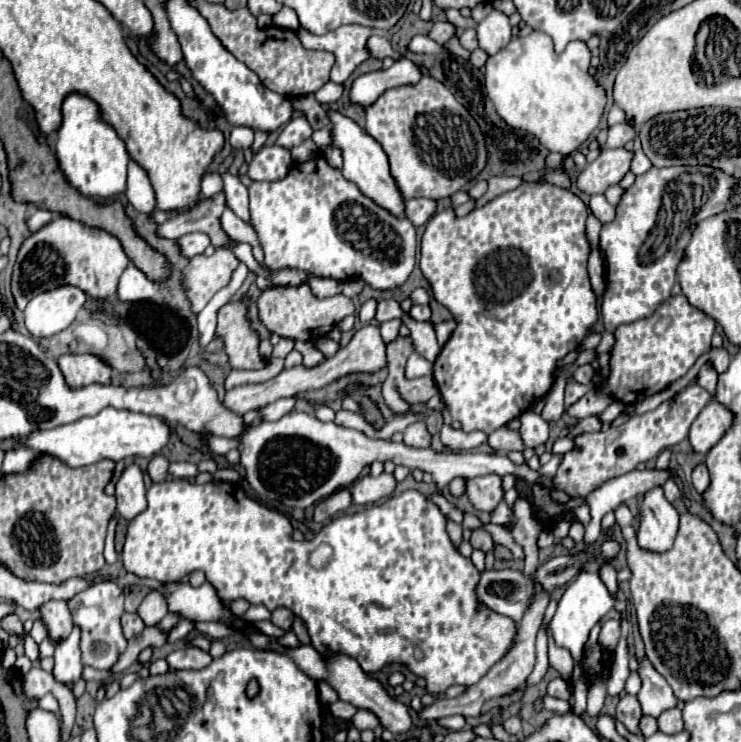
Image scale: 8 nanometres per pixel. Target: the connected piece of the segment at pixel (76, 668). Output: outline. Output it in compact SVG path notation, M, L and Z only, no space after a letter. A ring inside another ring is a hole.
M76 627L70 633L68 639L64 639L64 641L60 641L56 645L56 651L54 651L54 671L52 671L52 675L54 675L54 681L56 683L62 683L62 685L68 685L68 683L74 683L74 681L80 679L80 675L82 675L82 663L80 663L80 631L76 631Z

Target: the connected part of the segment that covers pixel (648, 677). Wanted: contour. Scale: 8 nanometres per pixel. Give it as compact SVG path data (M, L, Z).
M648 657L638 659L638 675L642 681L642 687L638 691L638 701L644 715L658 717L662 711L676 707L676 697L672 695L672 689L668 687L666 679L654 669L654 665L648 661Z

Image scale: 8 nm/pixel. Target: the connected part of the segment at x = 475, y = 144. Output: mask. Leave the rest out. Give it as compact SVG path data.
M424 75L424 79L416 83L412 91L388 91L388 95L382 95L366 111L364 129L370 137L374 137L382 145L384 153L388 155L390 173L396 181L402 199L426 197L426 199L440 201L444 197L450 197L456 191L464 189L468 181L472 181L486 165L486 147L484 147L484 135L480 127L476 127L476 121L454 99L454 95L430 75Z

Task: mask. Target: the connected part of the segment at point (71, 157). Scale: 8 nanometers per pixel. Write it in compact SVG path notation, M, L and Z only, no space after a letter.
M68 95L68 99L64 99L64 105L62 105L62 115L64 115L64 121L62 121L62 127L58 129L58 141L56 141L54 153L58 157L58 167L64 179L68 181L68 185L92 199L108 199L108 197L116 197L124 193L126 191L126 169L130 161L126 143L118 137L112 125L100 119L100 111L96 103L92 103L92 99L84 99L84 95Z

